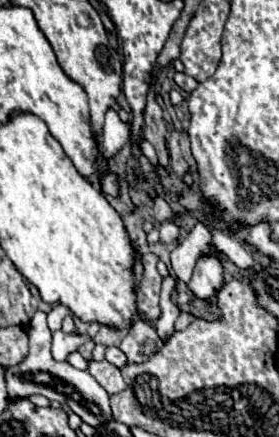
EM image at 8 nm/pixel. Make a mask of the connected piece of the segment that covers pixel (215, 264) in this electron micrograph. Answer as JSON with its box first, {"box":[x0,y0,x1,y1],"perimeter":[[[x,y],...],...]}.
{"box":[187,255,223,299],"perimeter":[[[213,255],[201,257],[197,261],[197,267],[193,271],[191,281],[187,283],[189,291],[197,297],[197,299],[209,299],[213,297],[223,285],[223,267],[221,261]]]}

